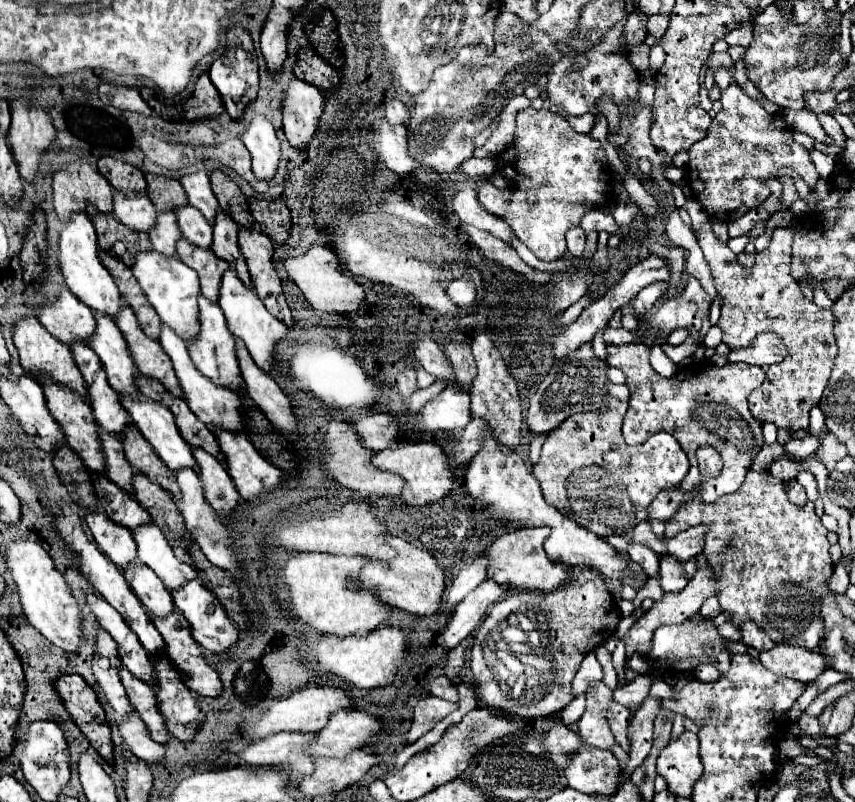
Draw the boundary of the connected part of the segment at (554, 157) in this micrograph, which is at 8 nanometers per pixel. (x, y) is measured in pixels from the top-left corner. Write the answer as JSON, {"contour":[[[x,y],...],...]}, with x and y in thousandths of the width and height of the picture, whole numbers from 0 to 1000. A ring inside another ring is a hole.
{"contour":[[[615,136],[606,141],[604,151],[604,173],[596,186],[589,188],[589,193],[580,196],[582,213],[594,223],[594,236],[580,236],[575,228],[564,228],[559,236],[559,251],[566,256],[568,263],[589,271],[589,276],[601,286],[604,296],[634,325],[650,325],[662,313],[662,288],[667,283],[674,283],[683,266],[702,258],[704,253],[713,251],[713,241],[718,238],[718,223],[711,211],[706,211],[697,201],[697,188],[702,186],[702,176],[692,173],[690,168],[674,166],[667,153],[646,141],[643,136]],[[622,236],[627,241],[627,256],[615,256],[615,238]]]}

